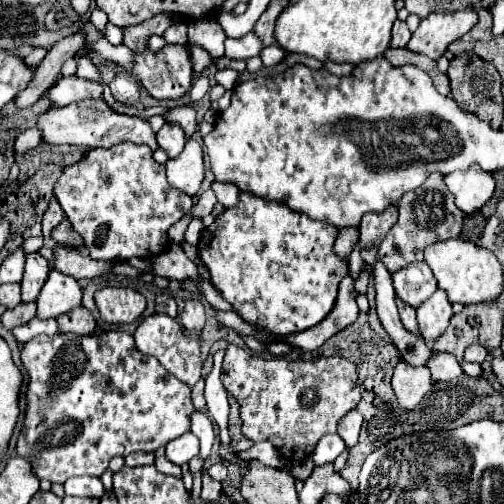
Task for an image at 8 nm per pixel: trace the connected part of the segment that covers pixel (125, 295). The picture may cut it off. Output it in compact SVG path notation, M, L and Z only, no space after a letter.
M102 288L94 302L106 324L132 324L146 308L146 298L130 288Z

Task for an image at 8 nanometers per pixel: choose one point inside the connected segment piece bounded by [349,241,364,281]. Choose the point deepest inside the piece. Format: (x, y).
(356, 263)

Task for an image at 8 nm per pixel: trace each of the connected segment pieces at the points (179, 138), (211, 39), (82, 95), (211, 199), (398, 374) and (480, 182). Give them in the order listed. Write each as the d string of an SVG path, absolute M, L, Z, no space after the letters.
M164 124L156 132L156 142L168 154L168 158L178 158L182 148L184 148L186 136L178 124Z
M198 18L188 22L188 42L204 48L214 58L224 56L224 28L214 18Z
M60 78L52 88L46 90L48 102L54 108L64 108L74 102L82 102L86 98L100 98L102 96L102 86L86 80L70 80L70 78Z
M206 190L206 192L202 192L202 194L198 196L198 200L194 202L194 206L192 206L192 210L188 212L188 216L190 216L190 218L204 218L204 216L208 216L208 214L212 212L214 204L216 204L214 192L212 192L212 190Z
M400 360L394 368L392 388L396 392L398 404L404 410L414 410L422 402L422 398L432 390L430 370L426 366L412 368Z
M470 168L468 172L454 172L444 176L448 190L456 198L456 206L464 214L472 214L480 210L494 194L494 178L490 172Z

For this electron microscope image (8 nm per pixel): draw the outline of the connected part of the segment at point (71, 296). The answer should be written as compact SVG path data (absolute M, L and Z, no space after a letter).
M50 272L48 280L44 282L40 294L38 294L38 318L48 320L48 318L58 318L60 314L74 310L80 306L82 300L82 288L78 282L62 272Z

